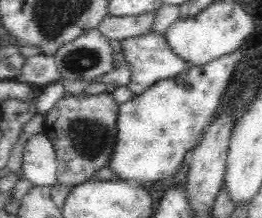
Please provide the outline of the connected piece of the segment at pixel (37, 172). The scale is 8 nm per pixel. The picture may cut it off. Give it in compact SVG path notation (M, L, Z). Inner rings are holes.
M44 131L25 142L21 172L34 186L50 188L57 183L55 150Z

